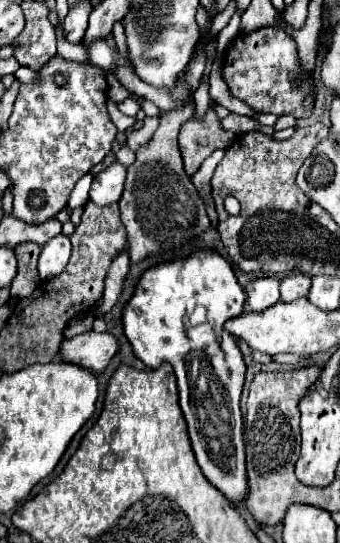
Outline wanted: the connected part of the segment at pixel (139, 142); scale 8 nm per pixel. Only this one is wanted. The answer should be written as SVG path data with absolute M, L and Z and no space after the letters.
M146 117L142 123L144 123L144 125L142 125L140 129L130 131L128 137L126 137L126 143L128 143L128 147L130 147L132 151L136 151L138 147L142 147L142 145L146 145L146 143L150 141L152 133L154 133L156 127L158 127L158 117Z

